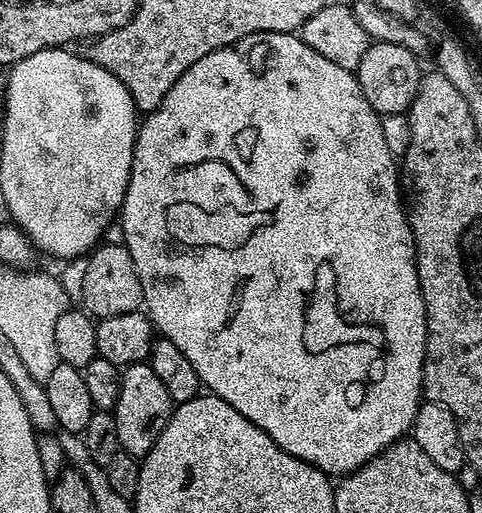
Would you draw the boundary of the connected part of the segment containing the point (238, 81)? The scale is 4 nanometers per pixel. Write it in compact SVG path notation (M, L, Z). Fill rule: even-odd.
M250 33L242 37L237 43L221 47L205 59L197 59L173 87L161 99L159 106L151 113L142 118L135 134L135 150L133 151L133 163L131 164L131 174L129 175L129 187L125 191L125 199L121 210L121 224L123 227L122 244L126 245L129 255L133 255L133 267L137 267L137 275L141 279L141 291L143 292L142 308L151 324L157 330L158 336L164 341L174 343L193 363L193 371L197 371L200 382L207 385L214 396L225 399L229 407L241 411L249 423L261 427L277 447L289 451L297 459L317 467L328 475L346 475L357 471L369 459L373 459L381 451L385 451L395 441L404 440L412 432L412 425L418 413L423 395L423 364L427 354L427 312L425 311L425 299L421 295L421 283L417 279L417 263L415 262L415 240L413 231L407 222L407 211L403 204L401 192L401 169L397 164L397 158L389 151L389 146L385 144L385 134L381 132L381 117L369 107L369 99L359 86L359 80L355 78L354 72L345 67L337 67L337 63L332 63L330 59L325 59L325 55L317 55L313 47L309 47L303 42L302 36L295 33Z

